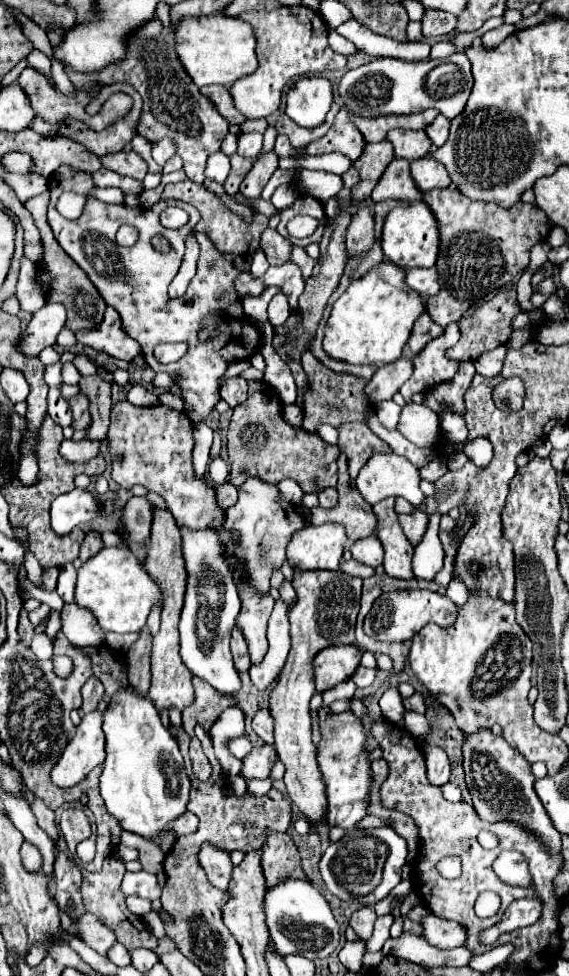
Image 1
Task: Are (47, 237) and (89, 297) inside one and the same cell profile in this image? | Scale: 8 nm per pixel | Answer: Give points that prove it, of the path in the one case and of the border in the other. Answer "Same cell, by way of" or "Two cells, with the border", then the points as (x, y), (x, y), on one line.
Same cell, by way of (65, 271)

